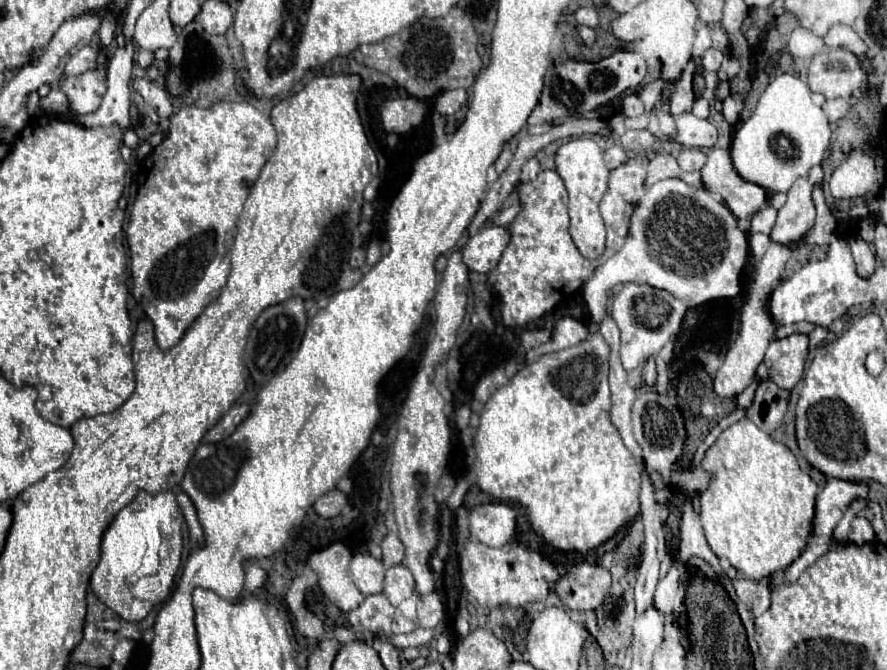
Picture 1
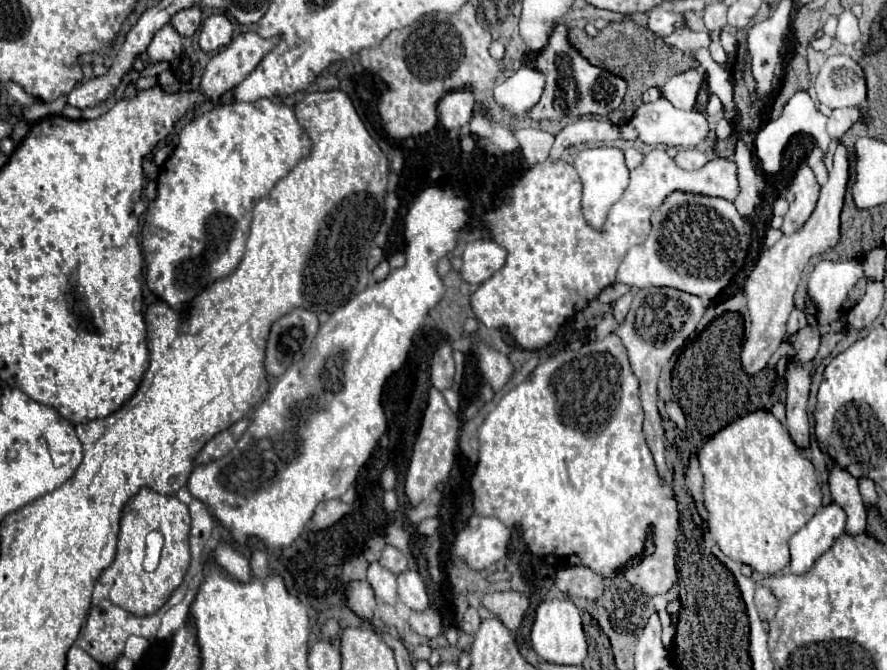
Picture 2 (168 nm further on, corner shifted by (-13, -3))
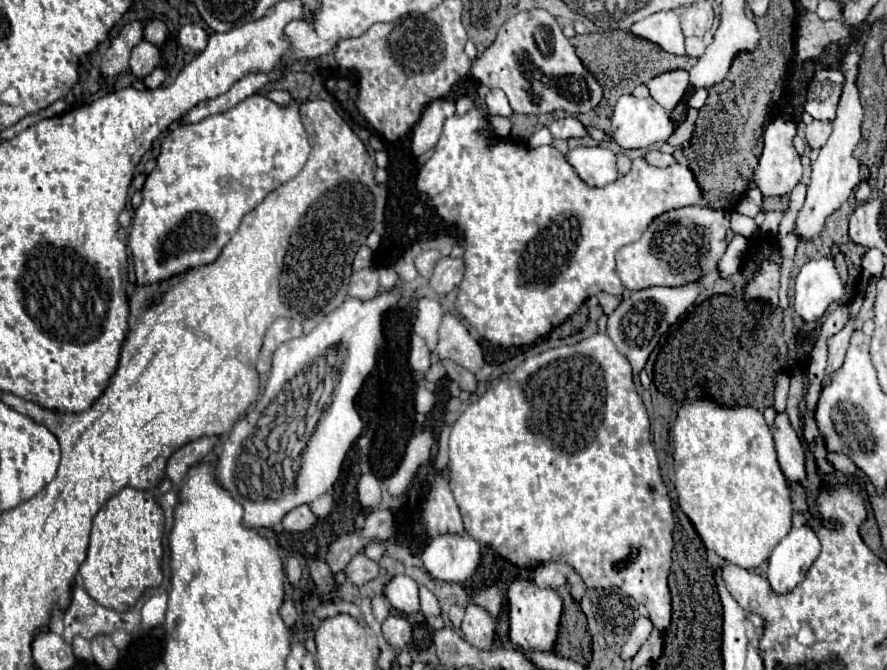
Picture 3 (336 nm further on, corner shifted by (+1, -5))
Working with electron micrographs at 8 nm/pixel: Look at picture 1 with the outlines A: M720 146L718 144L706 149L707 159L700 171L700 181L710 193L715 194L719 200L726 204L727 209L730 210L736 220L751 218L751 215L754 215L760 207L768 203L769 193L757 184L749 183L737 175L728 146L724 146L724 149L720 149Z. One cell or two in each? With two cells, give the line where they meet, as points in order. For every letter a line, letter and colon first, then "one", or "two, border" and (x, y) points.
A: one

